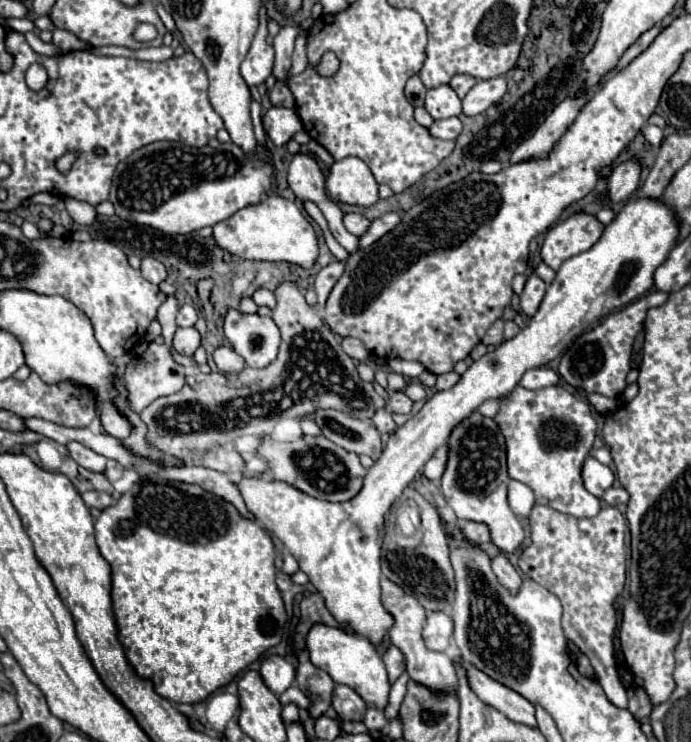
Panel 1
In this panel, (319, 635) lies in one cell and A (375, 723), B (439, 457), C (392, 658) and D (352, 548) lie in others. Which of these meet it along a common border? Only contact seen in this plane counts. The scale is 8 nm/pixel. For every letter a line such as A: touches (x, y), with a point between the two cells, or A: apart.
A: touches (376, 708)
B: apart
C: touches (385, 668)
D: touches (367, 639)

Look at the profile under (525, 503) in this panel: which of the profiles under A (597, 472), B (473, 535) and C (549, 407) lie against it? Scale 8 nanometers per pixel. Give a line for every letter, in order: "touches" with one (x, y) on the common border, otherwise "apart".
A: apart
B: apart
C: touches (528, 487)

